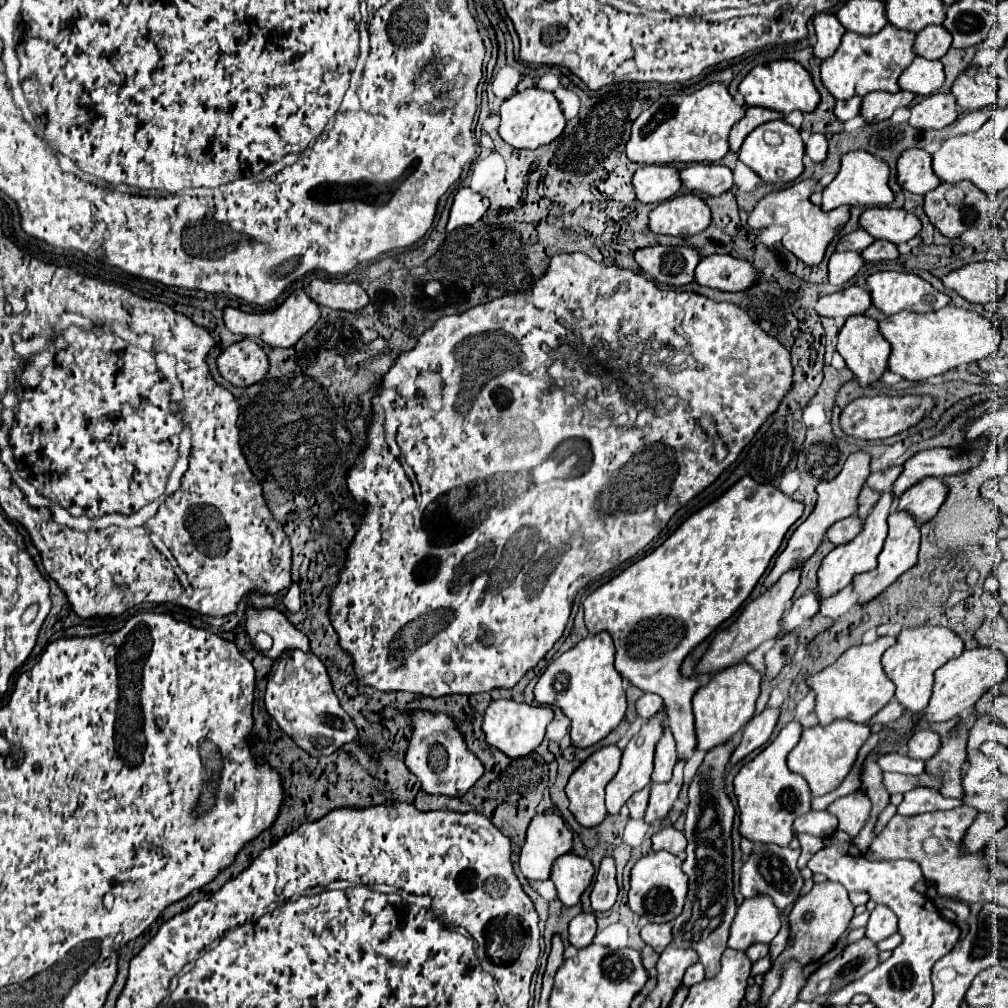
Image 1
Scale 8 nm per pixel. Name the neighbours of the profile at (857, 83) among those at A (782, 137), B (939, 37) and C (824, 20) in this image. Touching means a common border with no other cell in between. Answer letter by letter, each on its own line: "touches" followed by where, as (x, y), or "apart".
A: apart
B: touches (912, 45)
C: touches (836, 48)

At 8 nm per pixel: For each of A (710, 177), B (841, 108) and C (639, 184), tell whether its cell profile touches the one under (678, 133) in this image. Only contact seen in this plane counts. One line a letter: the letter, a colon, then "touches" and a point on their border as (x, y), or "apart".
A: touches (705, 163)
B: apart
C: touches (655, 163)

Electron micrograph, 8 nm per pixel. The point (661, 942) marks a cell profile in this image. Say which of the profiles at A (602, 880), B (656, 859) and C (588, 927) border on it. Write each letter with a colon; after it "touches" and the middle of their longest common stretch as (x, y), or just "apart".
A: apart
B: touches (657, 922)
C: apart

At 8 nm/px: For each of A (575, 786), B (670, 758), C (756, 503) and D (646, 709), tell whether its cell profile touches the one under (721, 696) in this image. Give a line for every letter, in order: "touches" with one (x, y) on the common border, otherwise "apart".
A: apart
B: apart
C: touches (693, 715)
D: apart

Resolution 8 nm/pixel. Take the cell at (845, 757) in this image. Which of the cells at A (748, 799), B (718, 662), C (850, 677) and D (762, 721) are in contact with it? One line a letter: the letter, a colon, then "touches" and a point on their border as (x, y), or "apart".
A: touches (793, 771)
B: apart
C: touches (846, 719)
D: apart

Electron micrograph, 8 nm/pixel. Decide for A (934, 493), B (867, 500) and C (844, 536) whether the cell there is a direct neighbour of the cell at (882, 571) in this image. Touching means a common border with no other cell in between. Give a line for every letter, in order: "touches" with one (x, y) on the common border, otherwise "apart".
A: touches (910, 514)
B: apart
C: apart

